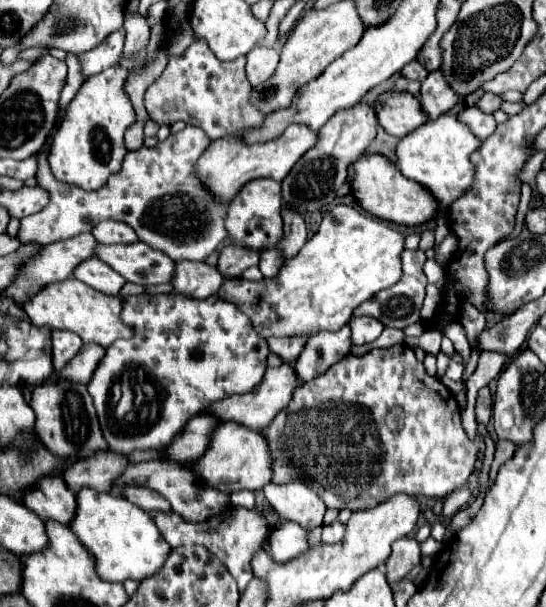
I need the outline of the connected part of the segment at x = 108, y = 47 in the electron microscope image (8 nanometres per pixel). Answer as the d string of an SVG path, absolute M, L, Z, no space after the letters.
M119 29L119 31L111 33L111 37L107 37L101 45L91 49L91 53L83 53L83 57L79 57L79 61L83 67L85 79L115 65L121 57L123 43L125 43L125 31Z

